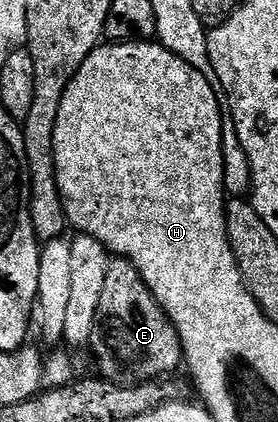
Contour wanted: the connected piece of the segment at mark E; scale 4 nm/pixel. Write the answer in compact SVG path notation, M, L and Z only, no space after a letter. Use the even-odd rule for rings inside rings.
M115 257L107 264L105 286L101 305L97 305L89 351L95 354L98 374L122 387L154 383L174 376L171 374L184 366L183 346L177 329L153 297L149 285L145 285L141 273L137 273L128 259Z

